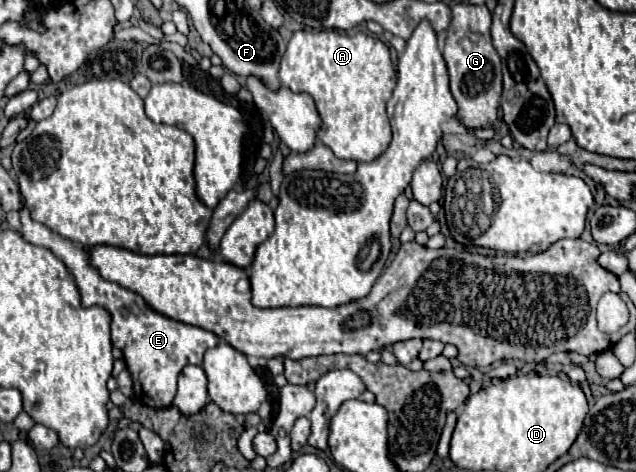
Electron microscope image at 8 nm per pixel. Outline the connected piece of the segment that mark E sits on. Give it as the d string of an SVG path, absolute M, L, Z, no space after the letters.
M23 200L19 214L21 214L21 224L23 224L23 230L21 230L23 238L31 244L49 248L51 252L55 252L55 256L59 256L65 262L65 266L69 268L69 272L73 274L73 278L77 282L83 306L85 304L99 304L111 312L111 316L113 316L111 340L113 340L113 346L117 346L123 352L127 370L133 378L133 396L141 404L151 406L151 408L171 406L175 392L177 392L177 378L179 378L181 370L189 364L201 366L205 350L217 346L219 338L209 330L189 326L183 322L175 322L175 320L151 310L139 294L135 294L127 288L121 288L115 282L103 280L99 276L99 272L85 262L85 248L75 246L71 240L65 240L65 238L53 234L43 224L31 220L29 210L25 206L25 200Z

